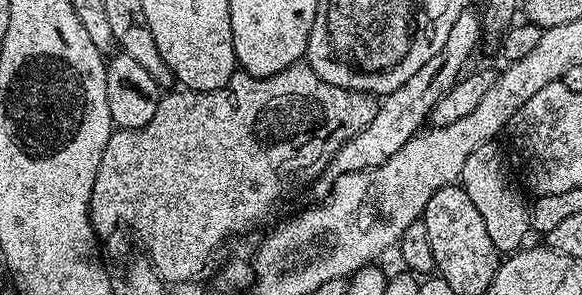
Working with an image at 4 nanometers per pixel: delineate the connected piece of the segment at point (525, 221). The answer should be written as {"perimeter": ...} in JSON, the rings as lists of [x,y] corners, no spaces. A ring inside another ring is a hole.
{"perimeter":[[[494,141],[479,145],[479,149],[475,149],[475,153],[471,153],[471,157],[467,157],[459,185],[465,190],[467,197],[471,197],[475,209],[479,209],[479,217],[483,217],[483,225],[487,225],[487,233],[491,237],[491,242],[495,244],[495,249],[502,253],[512,253],[521,250],[523,244],[528,240],[525,238],[531,235],[530,204],[527,199],[525,203],[526,192],[519,186],[518,180],[511,170],[510,160],[507,158],[502,144],[501,147],[499,144],[500,142]]]}

